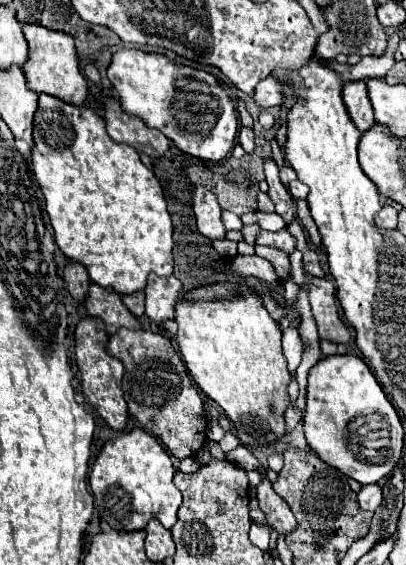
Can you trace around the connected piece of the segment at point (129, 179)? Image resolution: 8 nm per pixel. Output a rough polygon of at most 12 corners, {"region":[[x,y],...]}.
{"region":[[39,95],[33,171],[93,283],[173,275],[163,189],[93,109]]}

